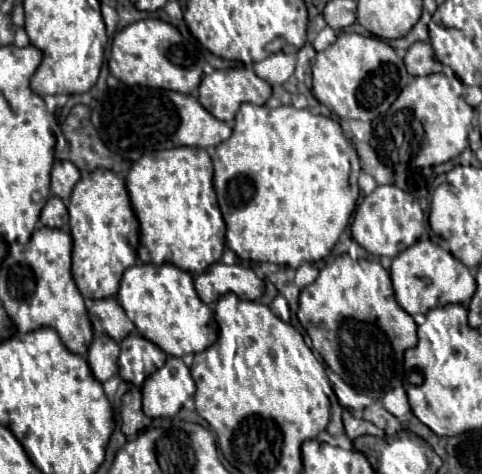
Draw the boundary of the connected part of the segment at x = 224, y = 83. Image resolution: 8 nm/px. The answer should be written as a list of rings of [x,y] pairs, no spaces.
[[[252,68],[214,70],[210,76],[204,76],[200,82],[200,104],[222,122],[232,122],[242,102],[266,104],[270,96],[272,96],[272,86],[266,80],[258,78]]]

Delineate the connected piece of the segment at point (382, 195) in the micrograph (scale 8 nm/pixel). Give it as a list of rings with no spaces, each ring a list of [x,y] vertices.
[[[394,184],[378,186],[356,208],[354,222],[352,222],[352,236],[372,256],[390,256],[390,258],[394,258],[400,250],[406,250],[408,246],[412,246],[422,236],[426,229],[424,217],[420,202],[412,194],[400,190]]]

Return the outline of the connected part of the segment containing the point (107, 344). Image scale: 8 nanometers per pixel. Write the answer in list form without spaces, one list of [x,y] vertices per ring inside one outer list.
[[[108,334],[94,336],[94,342],[88,348],[86,360],[96,380],[106,382],[108,378],[118,374],[118,354],[120,354],[120,348],[112,338],[108,338]]]

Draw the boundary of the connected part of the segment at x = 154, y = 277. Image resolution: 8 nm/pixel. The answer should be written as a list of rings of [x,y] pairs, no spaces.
[[[136,264],[128,268],[122,276],[116,298],[126,316],[136,324],[138,332],[170,356],[196,354],[218,340],[214,312],[198,298],[190,272],[174,264]]]

